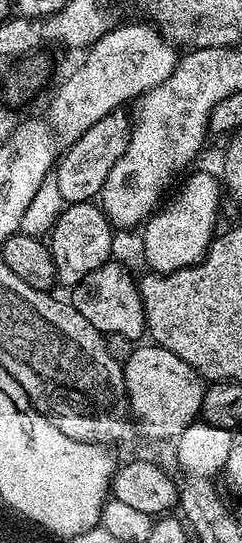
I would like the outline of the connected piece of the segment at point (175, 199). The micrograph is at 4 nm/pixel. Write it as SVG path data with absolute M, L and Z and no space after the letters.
M206 170L189 174L181 179L182 187L174 195L169 195L170 203L151 214L141 227L142 254L153 273L171 274L180 268L195 266L206 255L206 250L219 229L218 201L224 198L219 179L215 175L213 178Z

